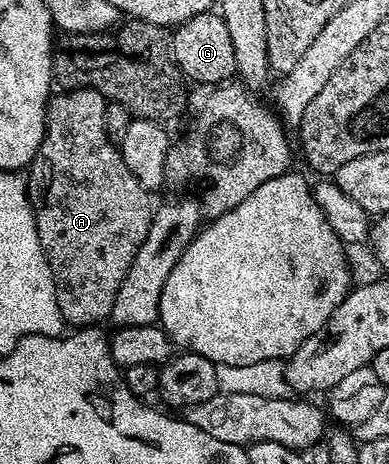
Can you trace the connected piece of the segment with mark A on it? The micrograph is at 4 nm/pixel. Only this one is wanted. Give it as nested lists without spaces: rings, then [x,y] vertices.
[[[72,88],[60,91],[50,97],[47,105],[47,121],[45,122],[45,134],[41,138],[41,146],[37,154],[31,159],[29,175],[27,176],[27,196],[31,200],[31,213],[35,216],[37,226],[37,238],[41,242],[41,250],[53,270],[53,282],[57,294],[57,306],[61,310],[64,321],[71,326],[99,326],[110,317],[113,306],[117,302],[117,294],[121,290],[121,282],[129,274],[129,266],[133,266],[133,258],[137,258],[137,250],[141,250],[141,242],[145,242],[145,234],[149,234],[149,226],[153,215],[152,193],[147,191],[137,178],[133,178],[133,172],[125,166],[125,158],[106,134],[106,108],[108,101],[97,90],[92,88]]]

